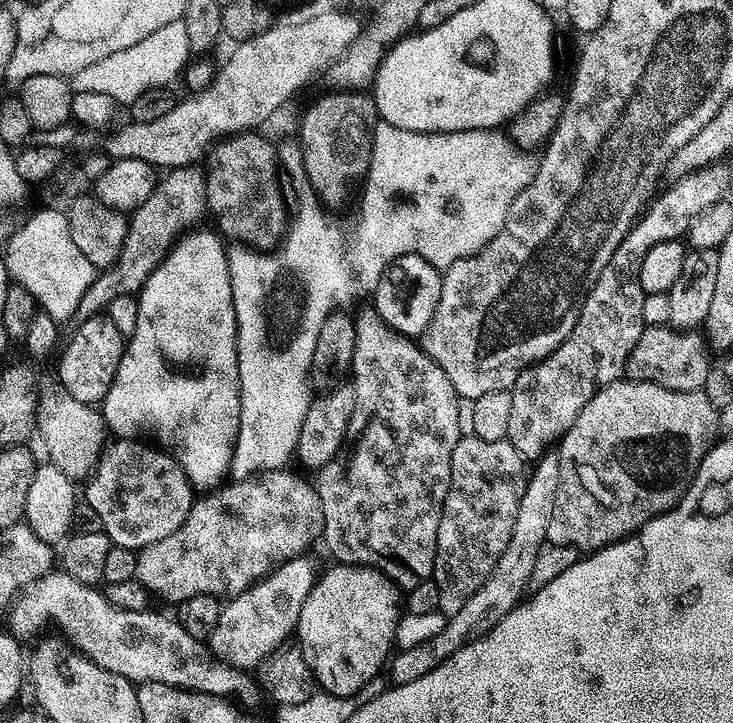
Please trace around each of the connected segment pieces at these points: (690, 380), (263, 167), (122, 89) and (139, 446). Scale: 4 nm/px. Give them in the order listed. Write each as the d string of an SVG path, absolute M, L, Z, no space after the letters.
M671 326L645 327L634 350L630 350L626 376L629 380L666 386L666 390L698 392L703 389L713 366L713 361L708 360L708 352L710 353L709 341L699 331Z
M236 133L211 147L204 165L204 199L207 211L216 219L215 227L229 241L270 250L286 230L286 212L284 216L284 200L276 182L276 148L260 134Z
M183 19L170 22L154 34L146 34L142 42L134 42L134 46L126 46L126 50L117 50L107 58L98 62L90 62L90 66L78 70L70 77L73 92L91 92L106 94L106 98L114 98L117 106L129 106L140 94L155 88L169 87L172 79L179 77L190 63L193 55L190 37L186 35Z
M116 438L105 443L100 460L87 477L86 483L88 485L82 488L83 499L90 506L94 506L98 518L102 518L103 532L112 539L113 544L133 550L145 548L154 542L162 542L162 538L174 534L174 530L178 530L178 526L186 522L186 514L190 514L194 499L194 485L188 481L186 470L182 470L175 456L140 438Z

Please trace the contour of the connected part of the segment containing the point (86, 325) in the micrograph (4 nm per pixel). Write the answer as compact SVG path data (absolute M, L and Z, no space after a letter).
M106 314L75 325L74 331L76 333L72 341L65 346L60 356L60 384L65 388L63 391L78 402L96 406L110 390L114 374L118 374L118 362L122 362L126 337Z

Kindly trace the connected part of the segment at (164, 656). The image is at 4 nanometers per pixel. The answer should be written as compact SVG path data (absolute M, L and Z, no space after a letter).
M62 570L50 572L43 580L37 581L32 588L21 595L11 609L11 616L11 631L20 638L30 635L47 616L52 620L57 620L61 628L59 631L68 638L76 636L74 642L77 648L84 655L90 657L96 665L102 666L103 669L110 670L111 673L118 674L135 684L156 681L162 682L163 685L172 685L175 688L225 698L232 698L234 694L248 691L252 684L254 686L253 679L251 682L247 677L249 675L243 669L236 668L212 655L205 643L201 640L195 640L192 635L187 634L185 628L175 617L170 618L164 614L158 614L155 610L122 610L121 607L114 606L103 591L93 585L78 582Z

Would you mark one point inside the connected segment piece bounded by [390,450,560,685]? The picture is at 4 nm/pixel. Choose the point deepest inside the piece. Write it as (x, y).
(507, 586)

